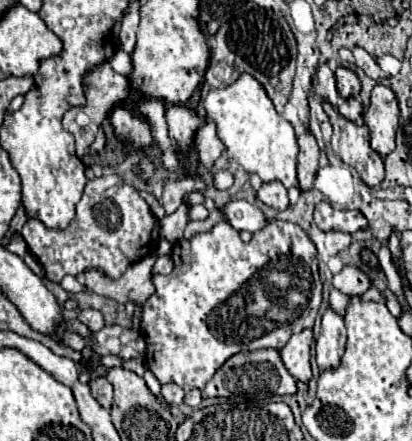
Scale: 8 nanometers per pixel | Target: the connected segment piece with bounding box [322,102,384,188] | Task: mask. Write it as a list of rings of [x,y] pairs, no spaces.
[[[322,102],[322,106],[334,128],[332,152],[342,162],[356,168],[366,186],[376,188],[384,180],[384,164],[382,158],[370,148],[370,130],[364,124],[358,126],[356,122],[340,116],[330,102]]]

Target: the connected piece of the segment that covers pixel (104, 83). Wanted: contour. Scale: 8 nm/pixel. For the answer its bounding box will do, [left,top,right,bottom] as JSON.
[62,62,130,158]

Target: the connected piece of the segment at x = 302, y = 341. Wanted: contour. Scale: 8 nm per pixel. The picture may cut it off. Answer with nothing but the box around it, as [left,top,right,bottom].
[280,330,312,382]

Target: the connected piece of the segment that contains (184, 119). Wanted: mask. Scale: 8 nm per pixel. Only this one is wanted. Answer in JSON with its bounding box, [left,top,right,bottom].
[166,106,202,150]

